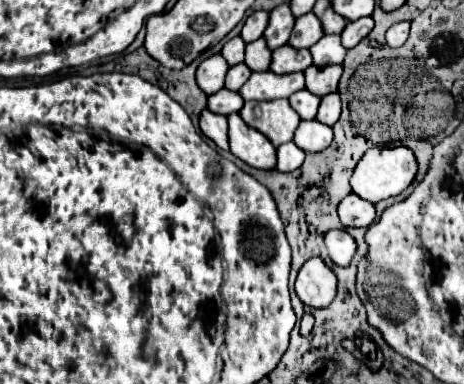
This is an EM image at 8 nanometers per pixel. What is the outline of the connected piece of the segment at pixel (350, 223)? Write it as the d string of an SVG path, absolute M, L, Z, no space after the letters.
M351 193L339 203L339 219L345 227L369 227L375 221L375 205Z

